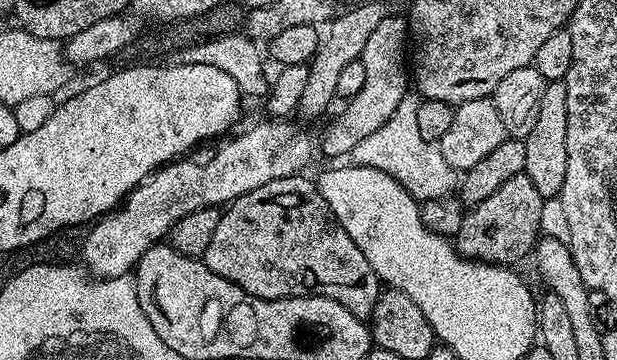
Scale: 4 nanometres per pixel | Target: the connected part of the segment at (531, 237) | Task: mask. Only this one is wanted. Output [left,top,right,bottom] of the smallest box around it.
[455,173,545,267]

